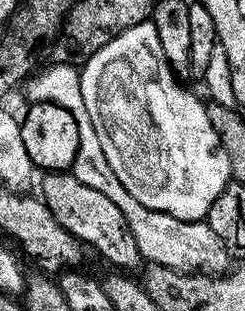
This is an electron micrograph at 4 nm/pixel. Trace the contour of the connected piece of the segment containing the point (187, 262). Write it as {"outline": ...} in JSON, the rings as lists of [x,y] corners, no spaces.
{"outline":[[[55,63],[48,71],[40,70],[26,84],[28,100],[31,103],[52,103],[61,105],[73,113],[73,121],[77,121],[79,134],[79,148],[75,158],[73,174],[77,181],[85,181],[89,189],[98,189],[105,193],[121,213],[125,213],[125,221],[129,221],[129,229],[137,241],[140,256],[147,263],[160,263],[166,267],[173,267],[184,273],[223,273],[228,270],[229,256],[225,245],[221,245],[221,237],[213,233],[213,229],[206,221],[186,223],[183,219],[173,217],[169,213],[161,213],[141,205],[121,181],[117,181],[117,173],[109,169],[109,161],[105,161],[105,152],[101,149],[101,141],[97,137],[97,129],[93,129],[93,121],[89,121],[89,109],[85,109],[85,97],[81,97],[80,68],[69,63]]]}

